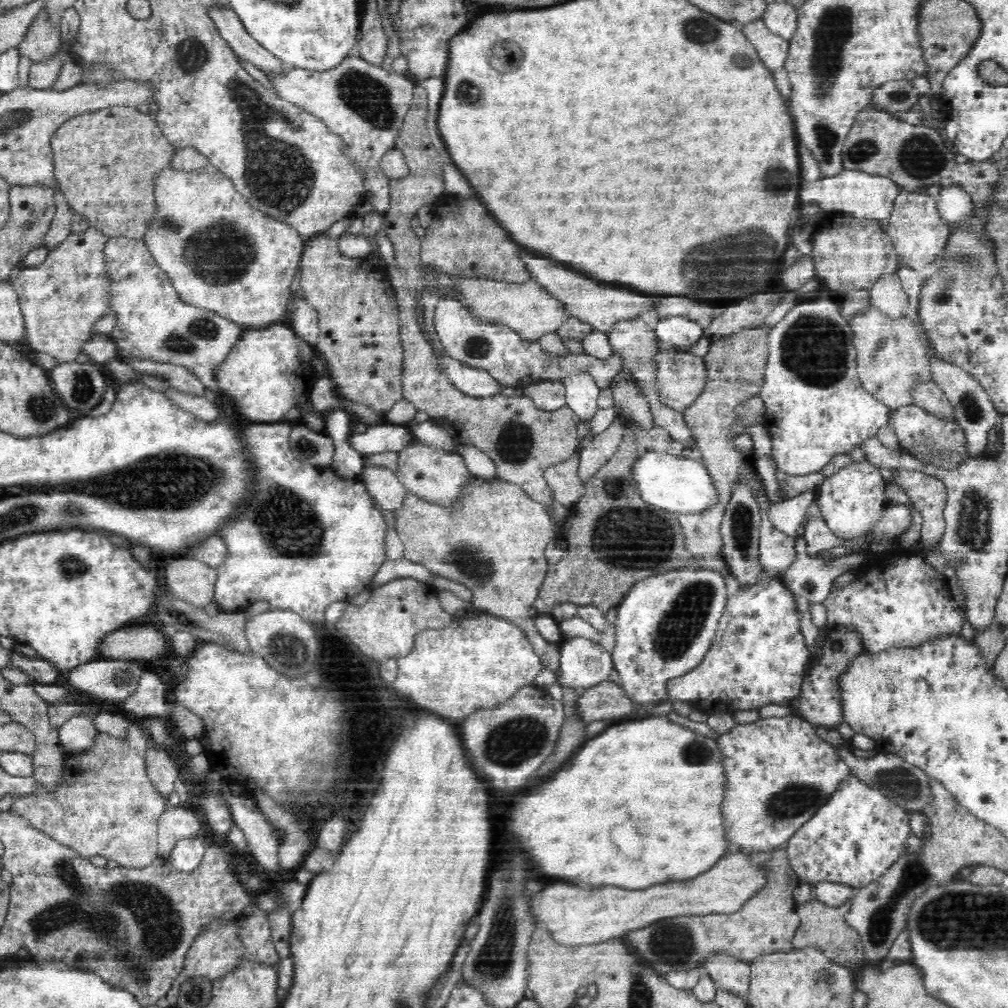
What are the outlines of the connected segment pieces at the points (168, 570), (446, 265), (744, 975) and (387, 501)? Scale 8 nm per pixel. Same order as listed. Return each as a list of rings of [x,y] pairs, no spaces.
[[[178,556],[163,565],[162,575],[168,592],[177,600],[204,609],[213,601],[217,570],[194,556]]]
[[[442,193],[435,198],[431,205],[428,205],[428,212],[432,213],[432,222],[429,222],[421,242],[421,260],[428,263],[436,272],[449,276],[460,276],[469,278],[484,278],[494,281],[507,282],[509,284],[524,284],[531,277],[526,270],[524,263],[517,254],[519,246],[498,226],[498,222],[488,214],[484,208],[484,202],[480,198],[474,198],[468,194],[468,198],[460,197],[460,194]]]
[[[718,954],[718,957],[711,959],[703,966],[702,972],[714,981],[720,990],[740,996],[750,1007],[750,1001],[748,1001],[751,974],[749,963]]]
[[[368,463],[358,480],[367,487],[369,494],[383,510],[398,510],[408,494],[395,471],[379,466],[378,463]]]

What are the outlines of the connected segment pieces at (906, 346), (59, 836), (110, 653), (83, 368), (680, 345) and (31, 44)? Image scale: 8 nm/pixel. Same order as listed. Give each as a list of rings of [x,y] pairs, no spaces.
[[[871,306],[850,317],[849,325],[853,330],[853,343],[857,350],[858,378],[864,390],[890,409],[912,405],[912,386],[932,381],[930,355],[914,321],[909,316],[890,318],[878,307]]]
[[[129,722],[127,726],[126,736],[118,737],[104,733],[102,731],[96,734],[95,746],[94,748],[83,750],[83,753],[68,753],[66,755],[67,762],[64,763],[64,770],[62,772],[62,780],[60,780],[59,785],[55,789],[46,789],[40,785],[40,794],[34,794],[34,796],[26,796],[16,798],[13,805],[11,806],[9,812],[13,816],[18,816],[23,818],[23,820],[28,821],[28,824],[34,829],[40,830],[42,833],[46,833],[50,838],[69,846],[74,849],[80,856],[91,857],[91,856],[104,856],[106,859],[115,860],[118,862],[120,867],[132,867],[137,869],[142,869],[158,856],[159,846],[158,846],[158,821],[162,813],[168,808],[167,799],[164,798],[157,790],[154,788],[152,781],[148,778],[148,773],[145,769],[145,754],[148,752],[149,740],[148,736],[145,736],[145,732],[133,722]]]
[[[156,626],[128,627],[107,634],[97,644],[101,660],[134,661],[150,659],[166,652],[166,635]]]
[[[96,362],[58,363],[48,370],[51,384],[69,412],[84,416],[103,400],[111,382],[103,367]]]
[[[685,316],[662,317],[654,331],[658,340],[680,352],[704,335],[700,323],[688,320]]]
[[[42,8],[34,16],[33,22],[30,22],[24,39],[17,45],[17,52],[20,53],[20,57],[29,56],[33,63],[38,63],[41,60],[48,60],[61,44],[59,24],[51,18],[49,8]]]

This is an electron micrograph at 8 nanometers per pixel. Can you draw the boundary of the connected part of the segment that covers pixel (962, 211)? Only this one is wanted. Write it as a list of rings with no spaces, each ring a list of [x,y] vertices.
[[[952,184],[941,187],[937,197],[937,207],[940,217],[944,217],[950,225],[950,230],[964,227],[971,212],[974,211],[972,197],[960,186]]]

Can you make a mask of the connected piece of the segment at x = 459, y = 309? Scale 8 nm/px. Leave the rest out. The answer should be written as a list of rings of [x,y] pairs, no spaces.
[[[446,297],[436,303],[433,327],[437,339],[446,352],[446,356],[462,364],[484,369],[503,386],[530,386],[540,381],[562,381],[576,372],[596,375],[602,388],[608,388],[612,378],[622,372],[622,355],[612,353],[608,358],[600,359],[589,354],[567,353],[563,356],[552,356],[542,349],[538,341],[524,340],[512,329],[498,324],[487,324],[469,316],[467,308],[456,299]]]

